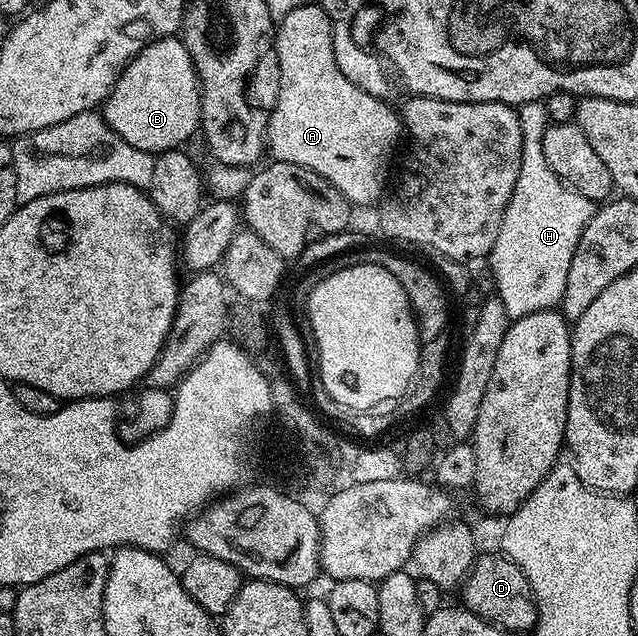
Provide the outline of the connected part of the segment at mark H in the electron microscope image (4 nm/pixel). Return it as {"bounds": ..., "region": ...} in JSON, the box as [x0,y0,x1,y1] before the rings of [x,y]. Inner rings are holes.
{"bounds":[487,101,595,320],"region":[[[544,101],[525,102],[516,107],[516,111],[519,128],[523,132],[523,160],[519,168],[519,180],[515,180],[515,192],[503,212],[503,224],[499,224],[499,236],[495,236],[495,244],[487,256],[493,270],[495,297],[503,304],[503,308],[507,308],[510,320],[522,318],[531,312],[560,307],[563,288],[567,288],[567,268],[571,268],[571,256],[575,256],[575,248],[579,248],[579,236],[583,236],[583,228],[587,228],[595,209],[595,203],[587,200],[587,196],[579,196],[579,192],[551,172],[547,156],[543,156],[543,132],[547,132],[551,124]]]}

